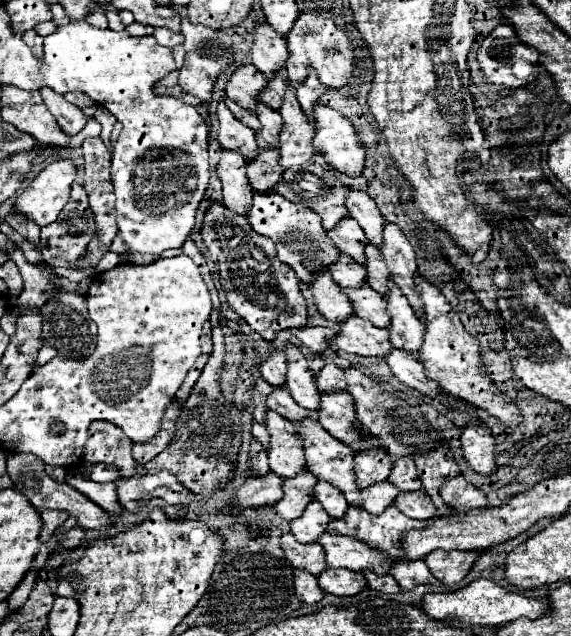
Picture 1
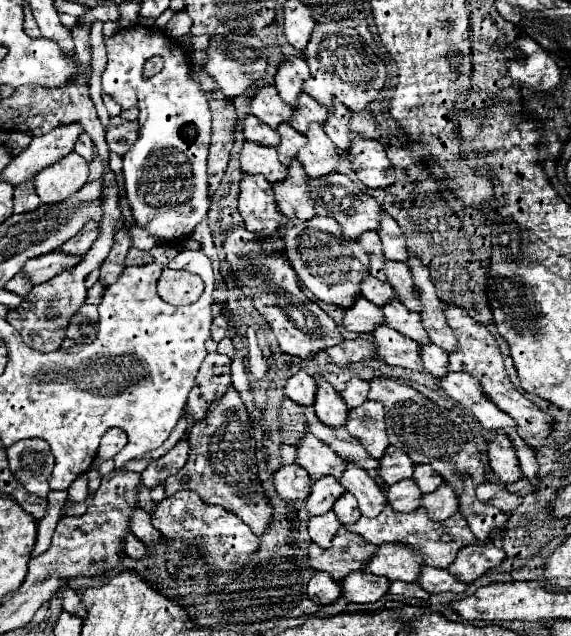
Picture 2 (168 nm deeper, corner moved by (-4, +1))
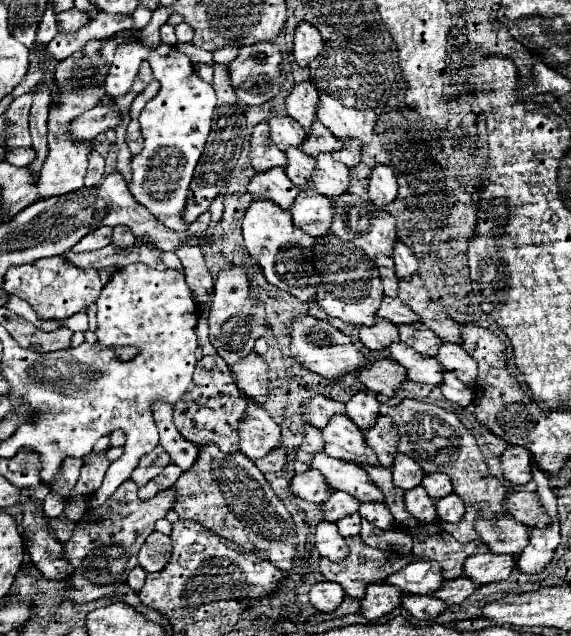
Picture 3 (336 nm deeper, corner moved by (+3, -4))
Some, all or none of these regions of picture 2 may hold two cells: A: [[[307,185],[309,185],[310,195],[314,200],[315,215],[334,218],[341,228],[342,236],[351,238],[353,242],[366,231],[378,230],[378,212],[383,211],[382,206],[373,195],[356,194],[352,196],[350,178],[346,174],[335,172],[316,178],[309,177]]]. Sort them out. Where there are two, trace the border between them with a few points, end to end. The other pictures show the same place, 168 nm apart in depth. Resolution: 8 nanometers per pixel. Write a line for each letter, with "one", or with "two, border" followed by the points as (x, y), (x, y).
A: one

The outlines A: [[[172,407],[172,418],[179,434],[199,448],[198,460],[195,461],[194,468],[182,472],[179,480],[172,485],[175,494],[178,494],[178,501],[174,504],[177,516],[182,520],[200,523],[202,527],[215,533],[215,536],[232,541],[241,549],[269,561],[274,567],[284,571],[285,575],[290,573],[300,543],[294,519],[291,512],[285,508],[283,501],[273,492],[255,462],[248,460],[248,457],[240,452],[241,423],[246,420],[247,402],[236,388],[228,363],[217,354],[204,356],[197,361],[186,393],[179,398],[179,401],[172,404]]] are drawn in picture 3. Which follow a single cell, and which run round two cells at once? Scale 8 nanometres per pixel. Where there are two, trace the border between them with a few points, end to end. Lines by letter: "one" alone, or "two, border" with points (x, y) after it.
A: two, border (199, 448), (207, 443), (213, 443), (221, 451), (228, 454), (236, 451), (239, 452)

